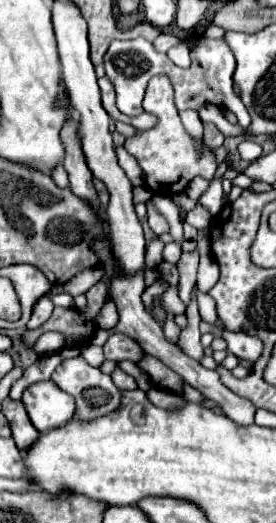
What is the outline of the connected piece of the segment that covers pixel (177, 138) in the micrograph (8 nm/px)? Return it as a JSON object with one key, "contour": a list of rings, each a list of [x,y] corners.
{"contour":[[[154,76],[148,82],[148,90],[144,96],[144,110],[156,116],[156,126],[150,130],[136,130],[132,138],[126,138],[126,150],[138,160],[144,170],[146,180],[158,182],[160,190],[166,190],[170,196],[180,194],[192,182],[192,178],[202,176],[204,180],[212,180],[216,172],[216,154],[202,142],[202,152],[196,152],[196,140],[184,130],[172,100],[172,84],[168,84],[166,76]]]}

